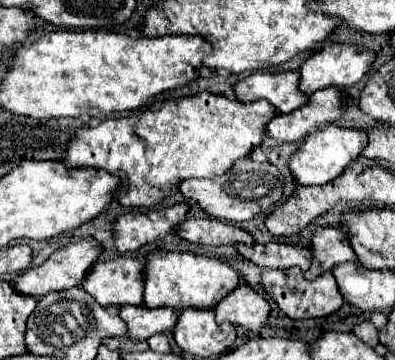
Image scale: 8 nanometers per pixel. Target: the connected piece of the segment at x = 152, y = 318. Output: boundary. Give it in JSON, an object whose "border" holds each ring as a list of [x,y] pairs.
{"border":[[[125,305],[121,307],[119,317],[127,323],[127,335],[135,341],[145,341],[151,335],[165,333],[173,329],[173,323],[177,321],[177,311],[169,307],[159,309],[147,309],[143,305]]]}

